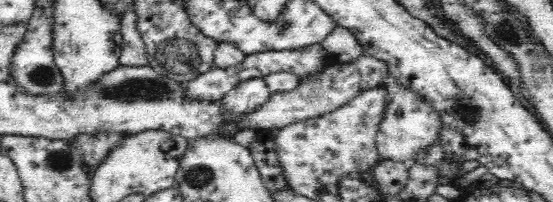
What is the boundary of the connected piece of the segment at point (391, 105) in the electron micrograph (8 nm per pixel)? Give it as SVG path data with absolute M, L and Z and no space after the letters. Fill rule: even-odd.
M392 77L384 78L381 87L388 92L388 103L377 133L375 143L377 150L384 160L391 159L409 163L418 151L422 151L422 149L430 147L434 141L438 141L442 120L432 110L430 103L417 97L416 93L397 85L396 80Z

